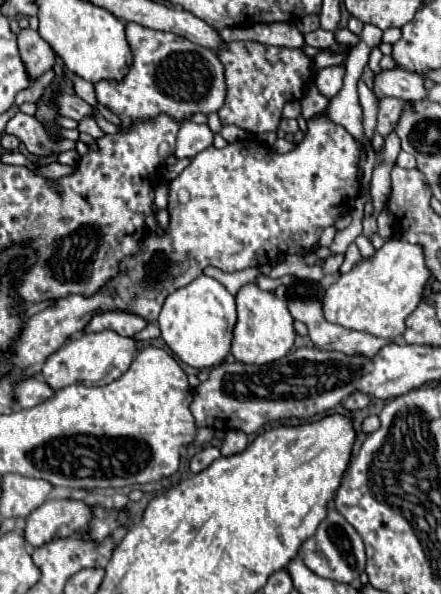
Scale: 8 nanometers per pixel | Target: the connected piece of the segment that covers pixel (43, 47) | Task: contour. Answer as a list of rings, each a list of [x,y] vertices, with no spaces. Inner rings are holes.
[[[22,29],[18,35],[18,47],[32,79],[38,79],[42,73],[52,69],[56,55],[52,47],[38,35],[38,31]]]

